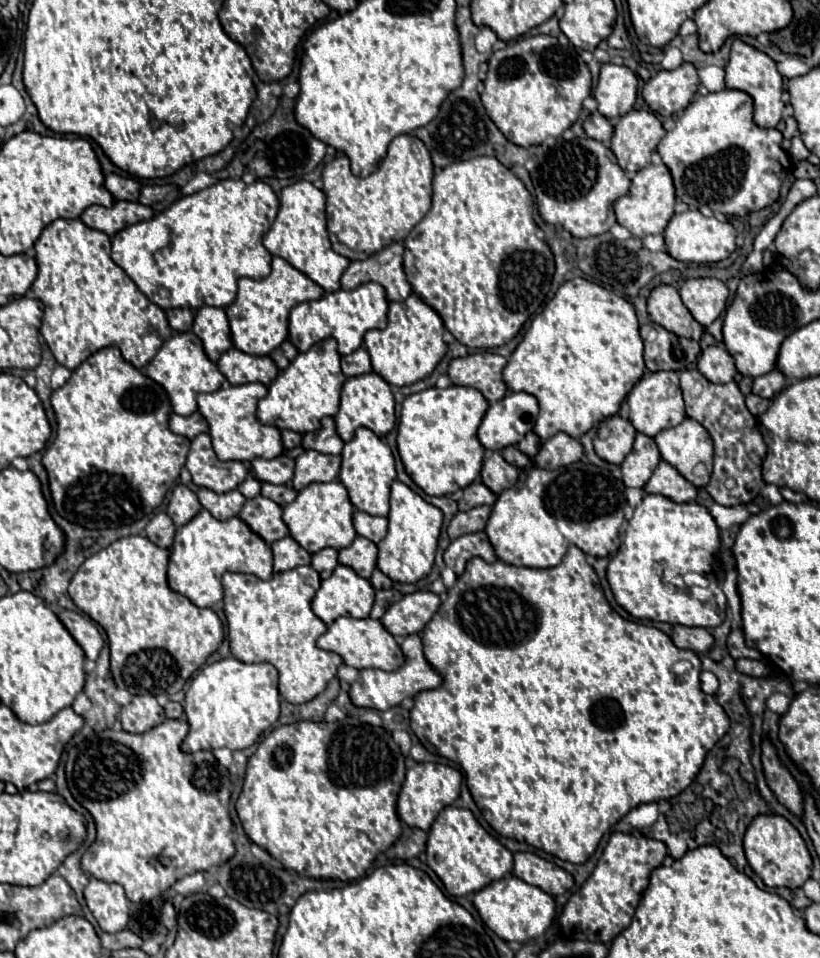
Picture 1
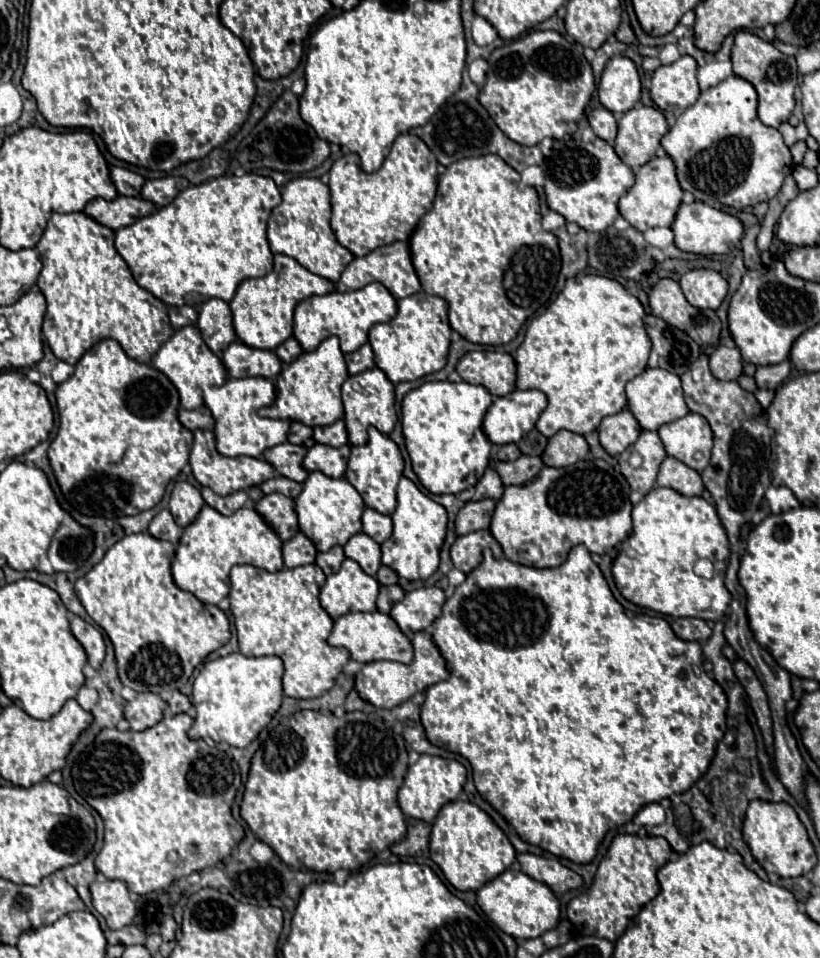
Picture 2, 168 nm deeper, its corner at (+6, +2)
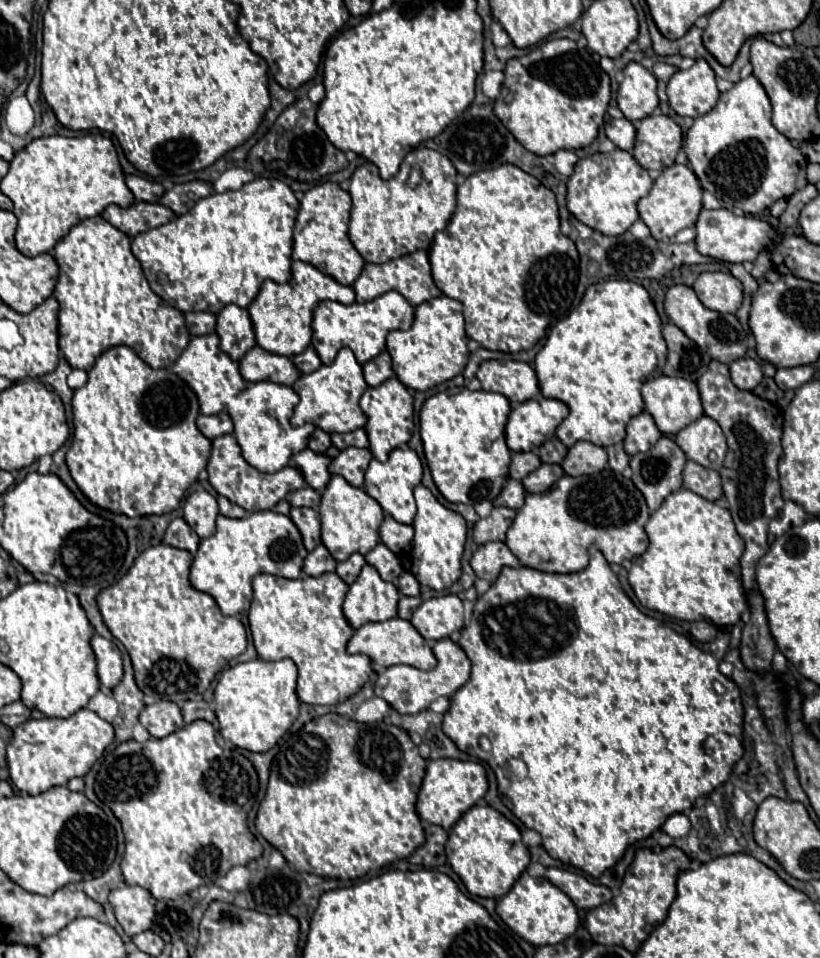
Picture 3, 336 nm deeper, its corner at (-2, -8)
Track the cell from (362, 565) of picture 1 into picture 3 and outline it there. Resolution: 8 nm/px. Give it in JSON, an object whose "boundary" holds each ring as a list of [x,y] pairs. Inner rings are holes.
{"boundary":[[[379,542],[371,552],[365,554],[365,560],[367,560],[367,564],[375,566],[375,568],[379,570],[379,576],[381,576],[383,580],[387,580],[387,582],[395,582],[395,578],[399,578],[401,572],[403,572],[403,566],[401,566],[397,554],[393,554],[393,552],[391,552],[385,544],[381,544],[381,542]]]}

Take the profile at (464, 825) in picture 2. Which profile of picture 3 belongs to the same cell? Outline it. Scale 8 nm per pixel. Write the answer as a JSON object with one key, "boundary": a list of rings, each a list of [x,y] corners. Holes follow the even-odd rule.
{"boundary":[[[477,804],[461,816],[461,820],[449,830],[445,852],[451,868],[473,896],[505,896],[529,866],[529,850],[521,842],[519,828],[487,804]]]}

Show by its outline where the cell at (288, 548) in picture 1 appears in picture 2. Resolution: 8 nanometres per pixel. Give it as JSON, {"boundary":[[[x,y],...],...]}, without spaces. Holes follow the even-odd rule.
{"boundary":[[[295,534],[291,540],[283,542],[283,562],[287,568],[303,566],[315,562],[317,550],[303,534]]]}

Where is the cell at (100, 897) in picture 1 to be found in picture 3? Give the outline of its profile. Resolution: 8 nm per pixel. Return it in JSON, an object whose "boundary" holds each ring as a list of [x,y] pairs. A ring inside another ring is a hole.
{"boundary":[[[119,886],[109,894],[109,902],[115,910],[119,924],[129,936],[145,932],[155,920],[153,896],[141,886]]]}

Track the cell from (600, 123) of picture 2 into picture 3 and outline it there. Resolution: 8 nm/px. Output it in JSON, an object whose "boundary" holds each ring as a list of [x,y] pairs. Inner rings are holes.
{"boundary":[[[627,118],[621,120],[607,120],[605,122],[605,134],[609,140],[613,140],[617,144],[617,148],[621,150],[631,150],[635,144],[635,126],[633,122],[629,122]]]}

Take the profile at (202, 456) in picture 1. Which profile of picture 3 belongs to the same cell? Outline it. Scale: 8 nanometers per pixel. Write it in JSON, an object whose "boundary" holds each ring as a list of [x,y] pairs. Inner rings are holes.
{"boundary":[[[225,434],[225,436],[219,436],[213,440],[213,450],[211,450],[211,458],[207,464],[207,472],[209,472],[211,486],[221,496],[229,498],[233,504],[239,504],[247,512],[271,510],[287,494],[305,486],[303,474],[297,466],[287,466],[287,468],[273,472],[273,474],[265,474],[265,472],[259,472],[253,466],[249,466],[241,454],[241,448],[239,448],[235,436],[231,436],[231,434]]]}

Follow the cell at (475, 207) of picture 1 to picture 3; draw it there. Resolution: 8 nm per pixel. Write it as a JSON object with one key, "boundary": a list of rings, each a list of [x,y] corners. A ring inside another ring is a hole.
{"boundary":[[[513,164],[475,172],[457,188],[455,214],[447,228],[435,234],[429,260],[437,288],[463,304],[467,336],[487,350],[531,350],[545,336],[547,326],[561,320],[575,300],[579,252],[575,242],[561,234],[555,194]]]}

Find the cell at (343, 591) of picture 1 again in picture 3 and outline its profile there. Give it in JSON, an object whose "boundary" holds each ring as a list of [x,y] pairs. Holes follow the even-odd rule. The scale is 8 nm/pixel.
{"boundary":[[[365,566],[359,578],[349,586],[343,612],[353,628],[369,622],[385,622],[397,616],[399,590],[395,584],[381,580],[373,566]]]}

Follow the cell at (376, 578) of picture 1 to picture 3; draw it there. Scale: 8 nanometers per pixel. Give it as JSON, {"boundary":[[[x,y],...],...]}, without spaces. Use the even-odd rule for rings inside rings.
{"boundary":[[[405,572],[405,574],[399,576],[397,588],[399,588],[399,592],[405,594],[405,596],[419,596],[419,582],[417,582],[417,578],[415,578],[413,574],[409,574],[409,572]]]}

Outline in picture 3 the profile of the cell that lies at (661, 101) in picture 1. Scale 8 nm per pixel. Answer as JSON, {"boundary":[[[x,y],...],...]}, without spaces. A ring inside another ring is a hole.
{"boundary":[[[701,58],[691,68],[677,70],[667,84],[667,96],[679,116],[697,118],[707,114],[719,100],[713,68]]]}

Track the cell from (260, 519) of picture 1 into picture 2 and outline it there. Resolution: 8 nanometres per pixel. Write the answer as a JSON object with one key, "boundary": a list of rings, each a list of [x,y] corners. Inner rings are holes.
{"boundary":[[[283,494],[263,496],[253,504],[253,508],[261,514],[261,518],[277,532],[277,536],[285,542],[299,532],[297,516],[293,514],[293,500]]]}

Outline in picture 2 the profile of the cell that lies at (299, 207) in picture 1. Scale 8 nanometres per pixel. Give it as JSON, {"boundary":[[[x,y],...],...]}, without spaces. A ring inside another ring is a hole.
{"boundary":[[[301,176],[301,178],[287,182],[281,188],[281,196],[283,196],[281,204],[273,210],[273,214],[269,218],[267,240],[269,240],[271,252],[291,256],[309,272],[313,272],[321,278],[327,278],[331,282],[337,282],[341,278],[341,272],[345,270],[345,266],[353,260],[353,254],[337,242],[337,238],[329,226],[331,204],[329,204],[327,184],[323,184],[317,178]],[[279,216],[283,216],[283,220],[285,220],[283,224],[277,224]]]}

